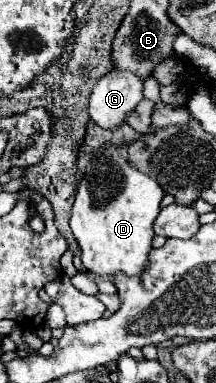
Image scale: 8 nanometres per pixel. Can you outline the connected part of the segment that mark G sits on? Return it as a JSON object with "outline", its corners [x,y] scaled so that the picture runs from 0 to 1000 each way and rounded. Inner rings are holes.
{"outline":[[[514,180],[440,227],[412,264],[412,300],[468,337],[523,337],[588,316],[662,258],[662,211],[597,185]]]}

